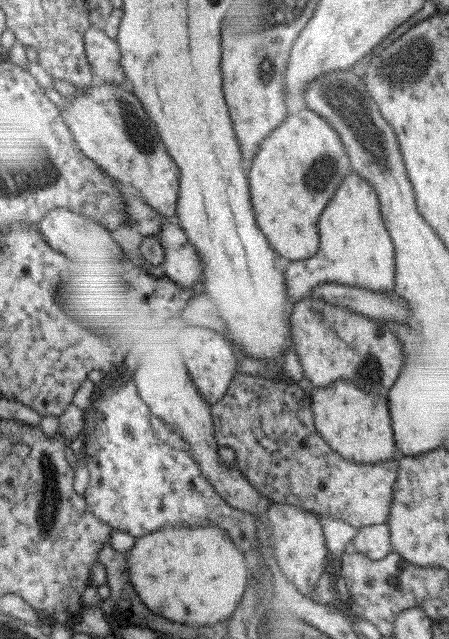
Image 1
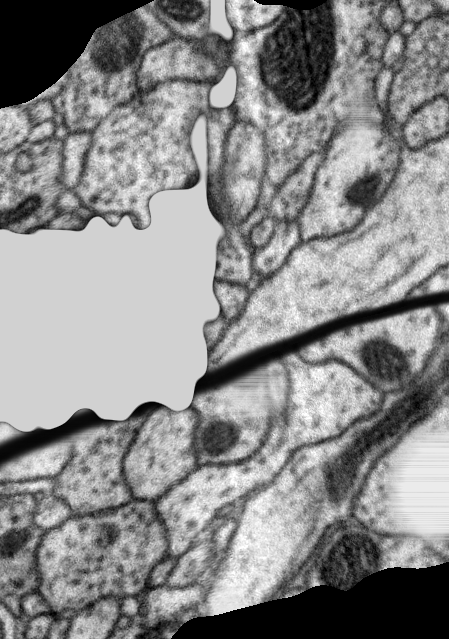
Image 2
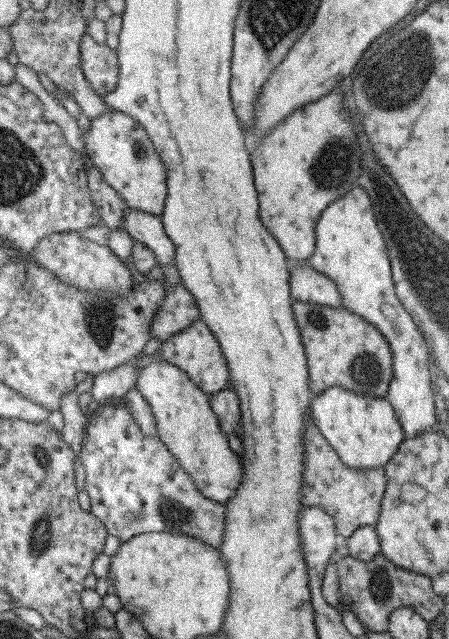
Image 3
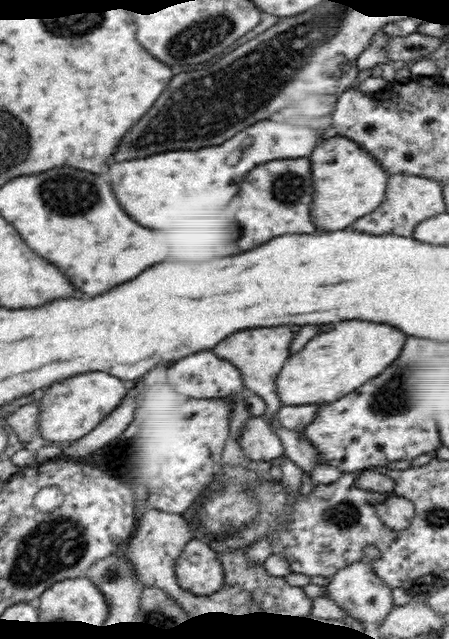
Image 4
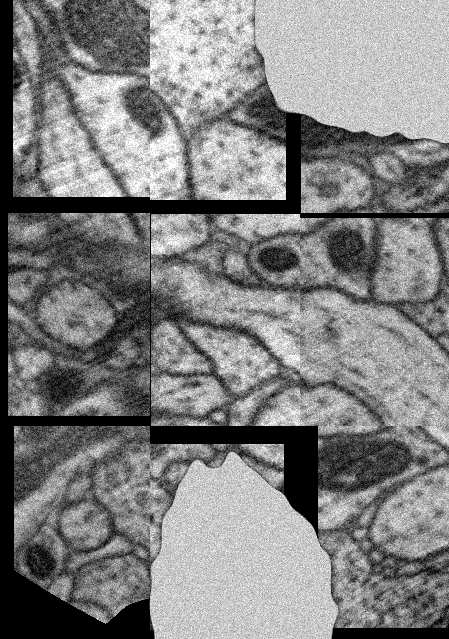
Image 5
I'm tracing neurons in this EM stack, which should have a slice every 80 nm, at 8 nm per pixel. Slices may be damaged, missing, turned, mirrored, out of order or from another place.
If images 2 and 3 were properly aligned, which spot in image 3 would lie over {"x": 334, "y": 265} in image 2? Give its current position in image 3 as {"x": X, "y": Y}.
{"x": 194, "y": 195}

